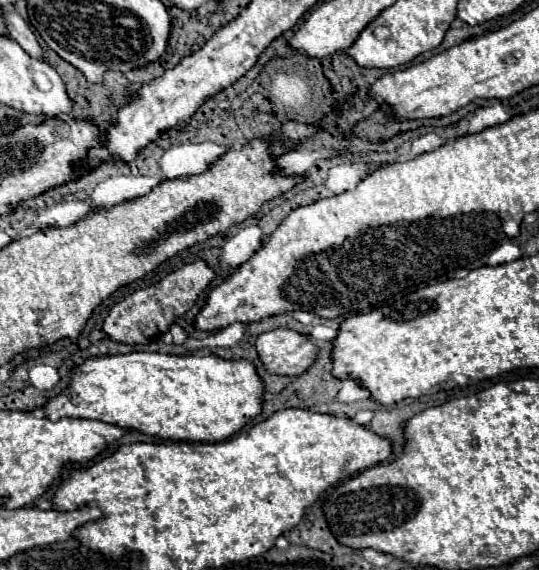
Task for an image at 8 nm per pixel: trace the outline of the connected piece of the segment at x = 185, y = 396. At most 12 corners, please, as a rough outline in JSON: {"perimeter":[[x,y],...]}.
{"perimeter":[[89,357],[45,417],[223,441],[261,411],[253,363]]}

